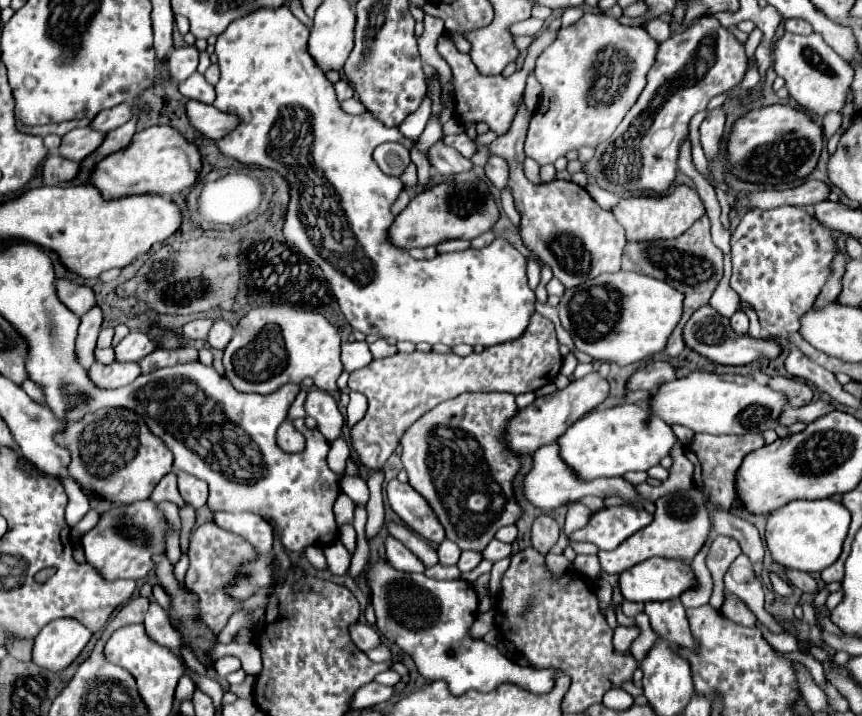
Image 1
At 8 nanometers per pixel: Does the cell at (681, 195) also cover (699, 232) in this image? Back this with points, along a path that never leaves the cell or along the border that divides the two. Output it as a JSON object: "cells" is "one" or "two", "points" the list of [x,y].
{"cells":"two","points":[[628,241],[651,241],[679,237],[701,216],[706,215]]}

